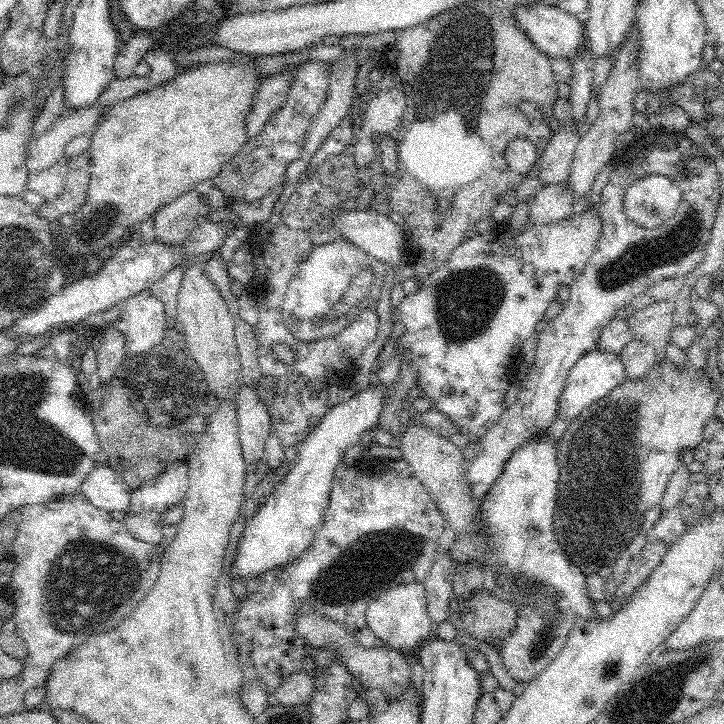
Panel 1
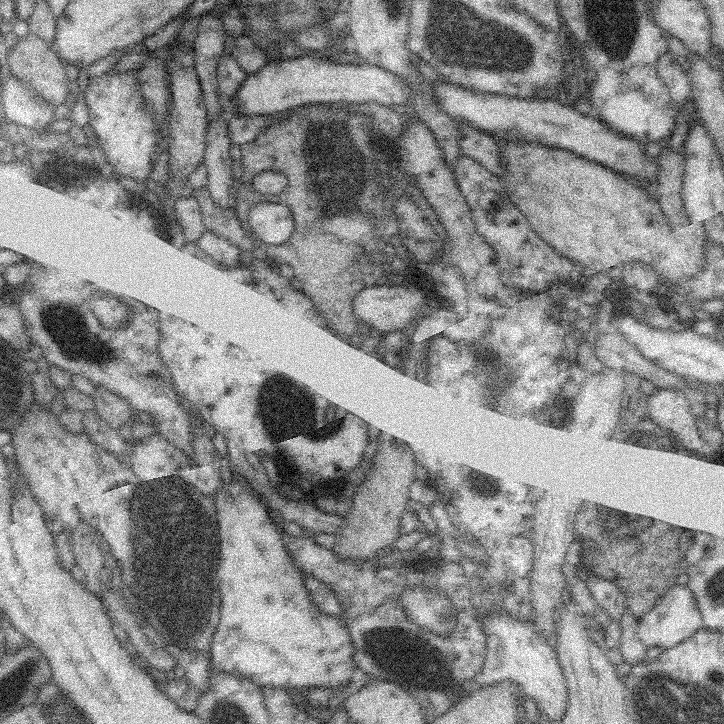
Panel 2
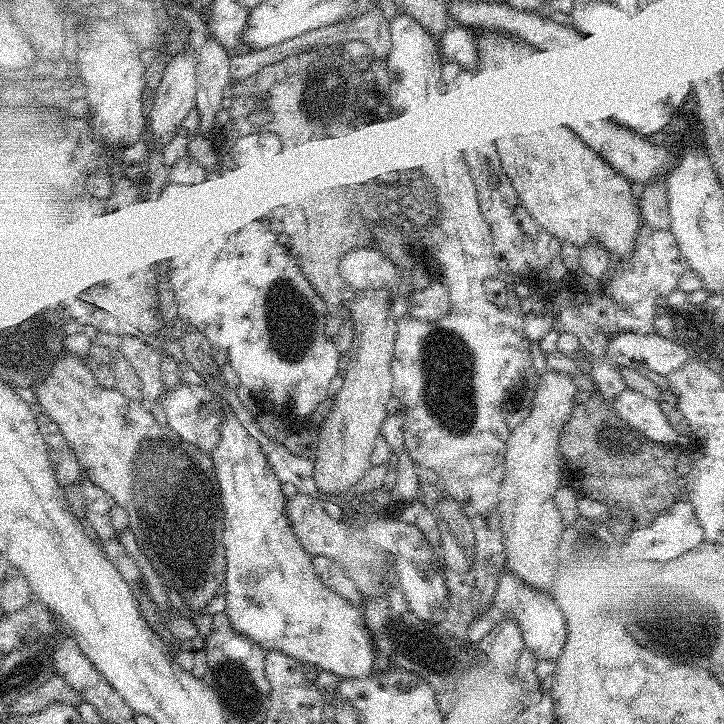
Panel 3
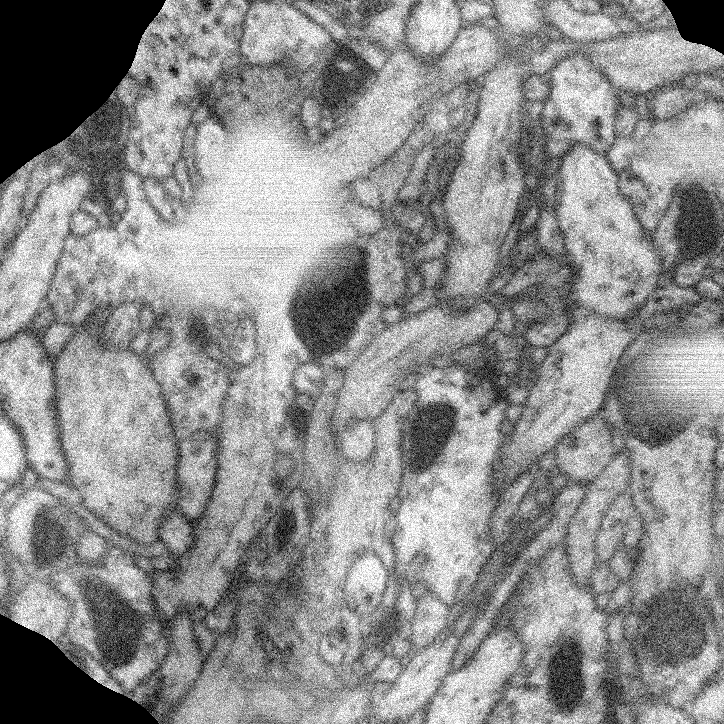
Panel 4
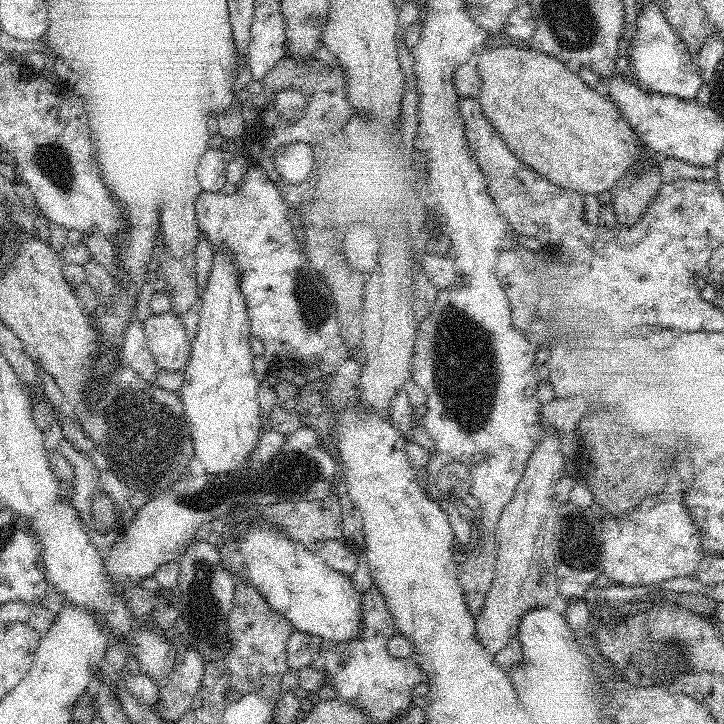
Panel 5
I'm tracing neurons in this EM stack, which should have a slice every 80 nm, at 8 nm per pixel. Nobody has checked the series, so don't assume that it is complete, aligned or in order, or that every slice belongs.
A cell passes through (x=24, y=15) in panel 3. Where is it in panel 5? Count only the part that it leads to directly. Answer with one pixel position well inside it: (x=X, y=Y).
(x=69, y=34)

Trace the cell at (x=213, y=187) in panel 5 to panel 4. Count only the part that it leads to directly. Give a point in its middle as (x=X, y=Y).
(x=429, y=620)

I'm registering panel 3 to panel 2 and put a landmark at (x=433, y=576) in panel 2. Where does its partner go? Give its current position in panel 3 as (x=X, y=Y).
(x=403, y=522)

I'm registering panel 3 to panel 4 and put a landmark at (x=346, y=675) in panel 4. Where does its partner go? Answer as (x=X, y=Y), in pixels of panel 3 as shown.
(x=237, y=90)

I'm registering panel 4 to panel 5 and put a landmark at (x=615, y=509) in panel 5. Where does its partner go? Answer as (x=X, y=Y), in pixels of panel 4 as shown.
(x=288, y=88)

